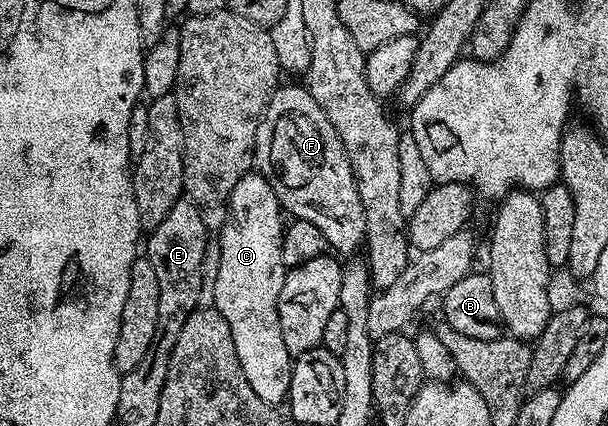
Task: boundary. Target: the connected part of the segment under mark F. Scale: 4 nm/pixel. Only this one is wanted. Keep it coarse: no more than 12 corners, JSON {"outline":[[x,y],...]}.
{"outline":[[277,86],[255,166],[344,257],[366,217],[346,149],[307,86]]}

